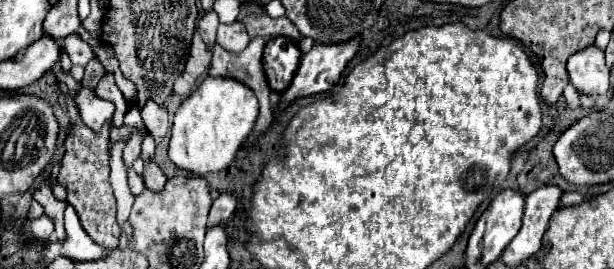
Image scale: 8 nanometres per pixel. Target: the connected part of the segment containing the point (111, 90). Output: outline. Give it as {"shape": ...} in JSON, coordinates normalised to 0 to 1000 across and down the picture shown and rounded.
{"shape":[[[173,275],[173,283],[160,305],[160,320],[153,327],[153,342],[156,342],[163,364],[173,364],[173,372],[179,372],[179,379],[187,387],[189,409],[182,457],[189,472],[197,472],[207,413],[207,383],[199,342],[195,342],[195,327],[189,320],[182,275]]]}

